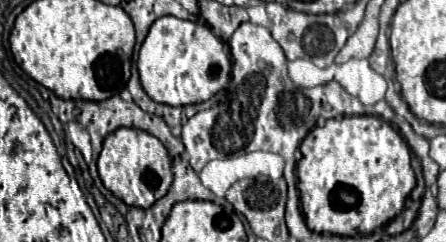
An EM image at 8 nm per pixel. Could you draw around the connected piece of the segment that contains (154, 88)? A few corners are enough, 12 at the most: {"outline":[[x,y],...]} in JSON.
{"outline":[[158,17],[140,53],[156,103],[208,101],[230,79],[208,25]]}

